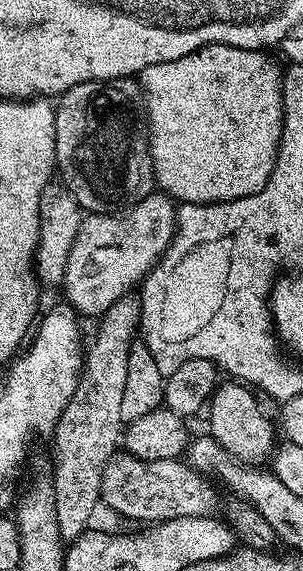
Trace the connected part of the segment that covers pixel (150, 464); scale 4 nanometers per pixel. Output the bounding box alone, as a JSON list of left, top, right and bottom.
[101,452,217,524]

